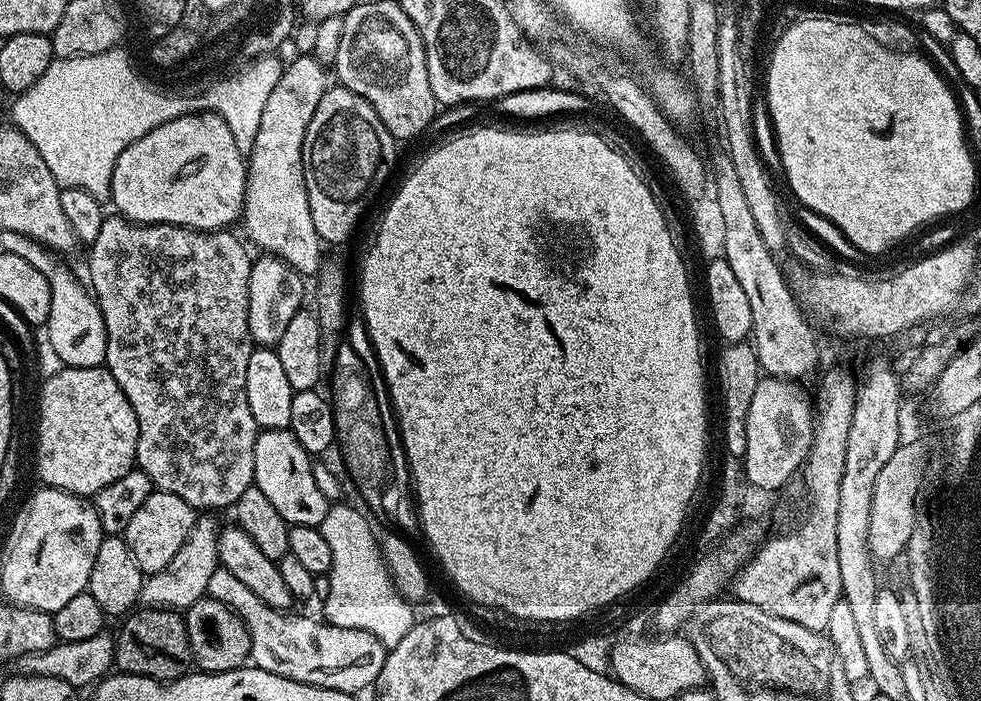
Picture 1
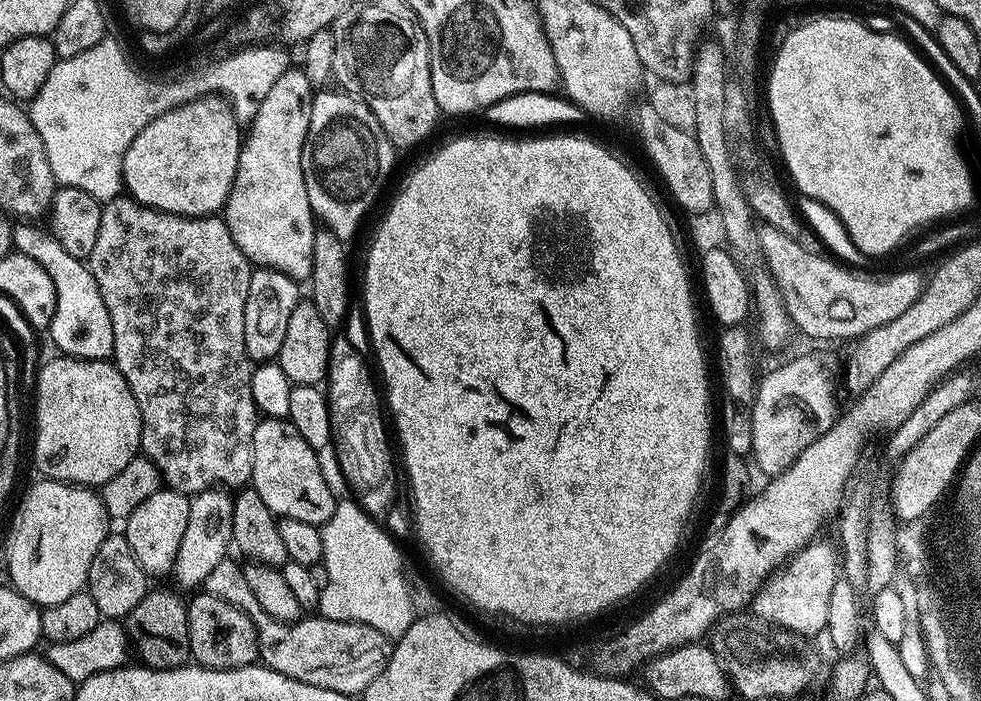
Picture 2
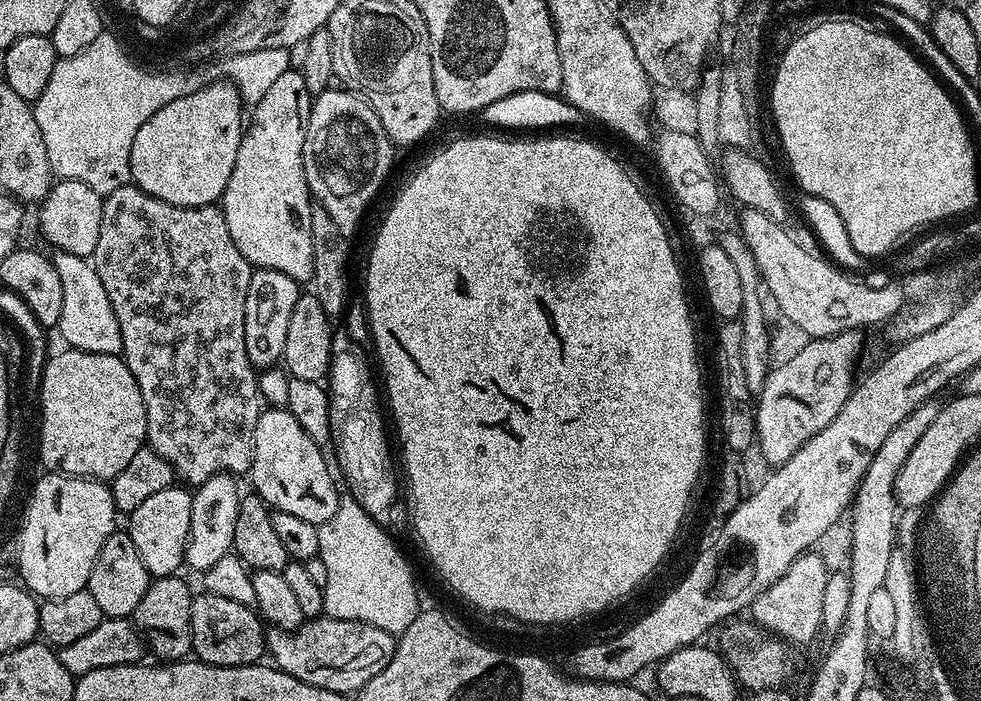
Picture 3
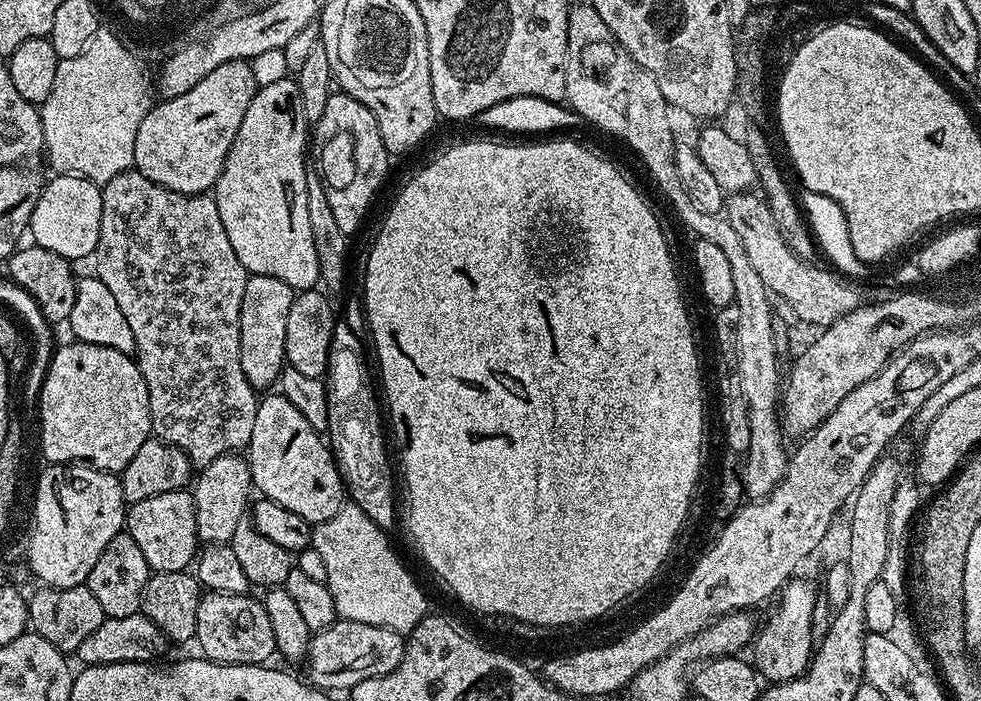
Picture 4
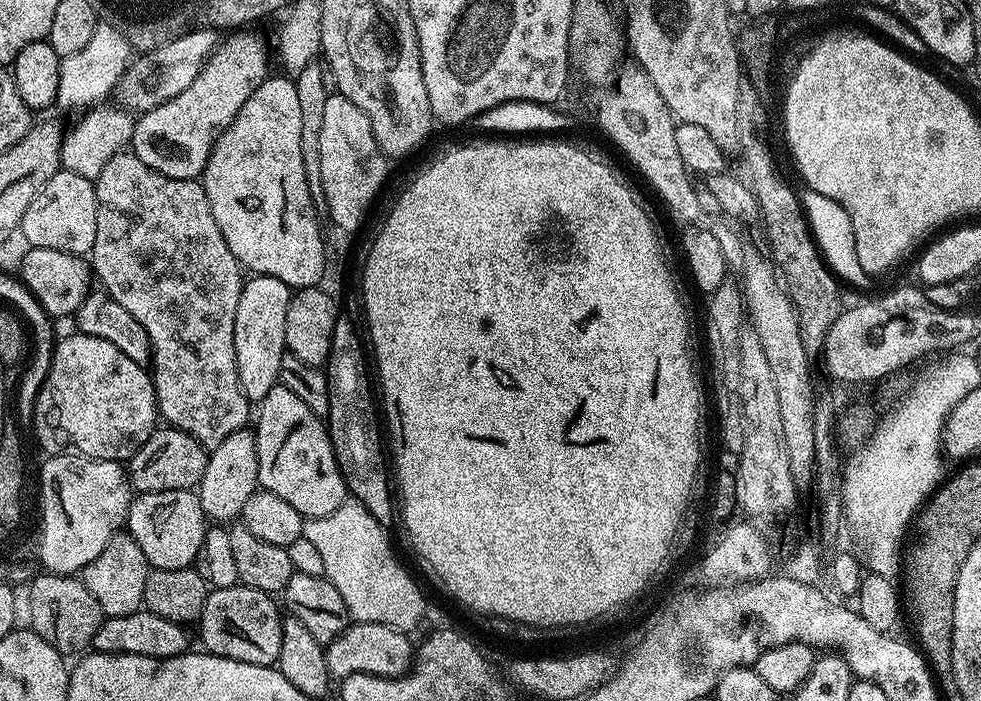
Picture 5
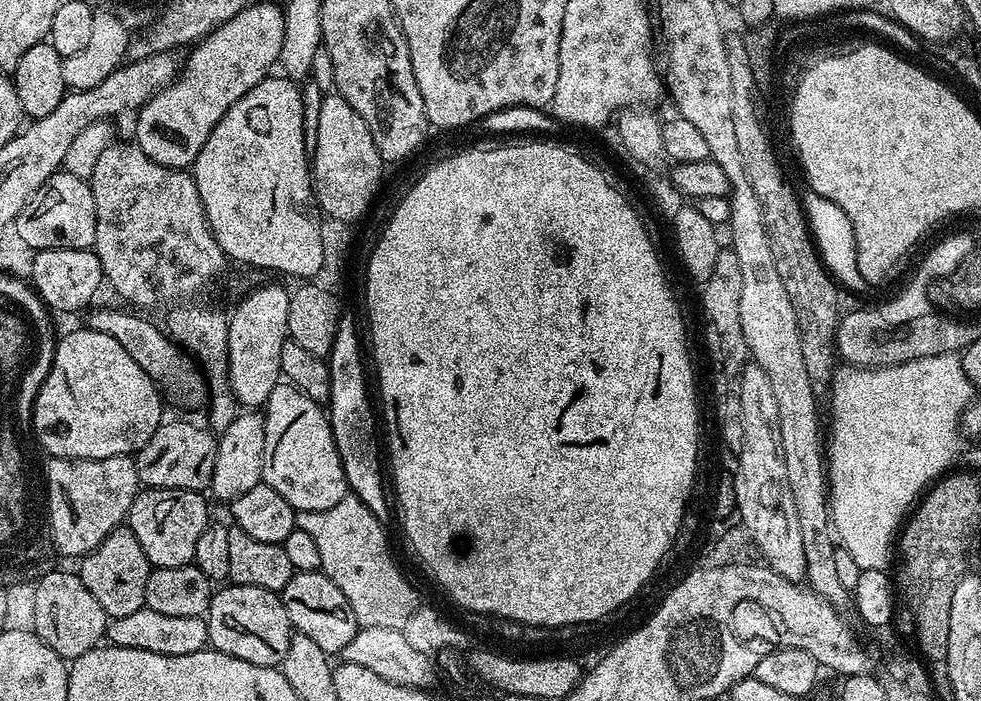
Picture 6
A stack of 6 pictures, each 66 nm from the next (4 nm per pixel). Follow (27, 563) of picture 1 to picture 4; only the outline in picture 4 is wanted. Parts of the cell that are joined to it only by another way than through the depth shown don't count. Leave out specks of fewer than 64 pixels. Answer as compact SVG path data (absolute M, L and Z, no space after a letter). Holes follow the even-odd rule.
M83 462L71 466L53 464L45 469L36 484L36 502L31 505L38 518L38 534L31 545L32 564L38 567L44 580L58 584L84 584L104 547L115 536L121 535L125 527L126 501L120 477L115 472L104 472Z

